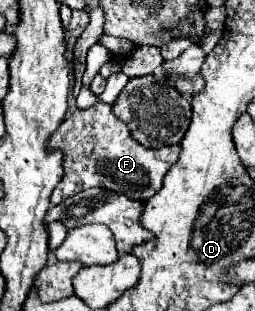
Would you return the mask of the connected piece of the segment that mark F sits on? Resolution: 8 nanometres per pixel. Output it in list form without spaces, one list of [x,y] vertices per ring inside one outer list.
[[[96,104],[86,110],[76,110],[54,132],[50,146],[64,152],[66,166],[66,174],[52,194],[52,204],[58,204],[92,186],[122,192],[134,200],[148,200],[148,196],[154,196],[162,188],[168,168],[180,156],[180,146],[164,146],[154,150],[134,142],[130,128],[116,118],[110,104]]]

